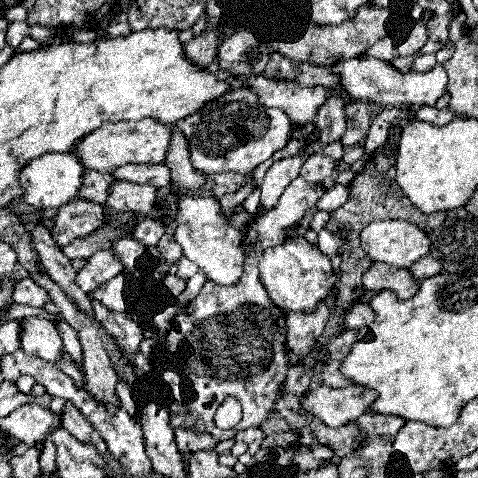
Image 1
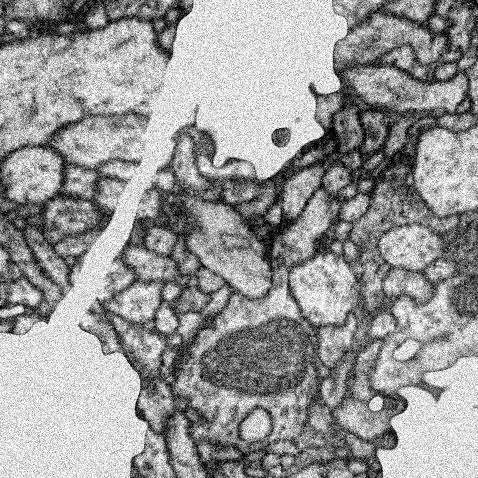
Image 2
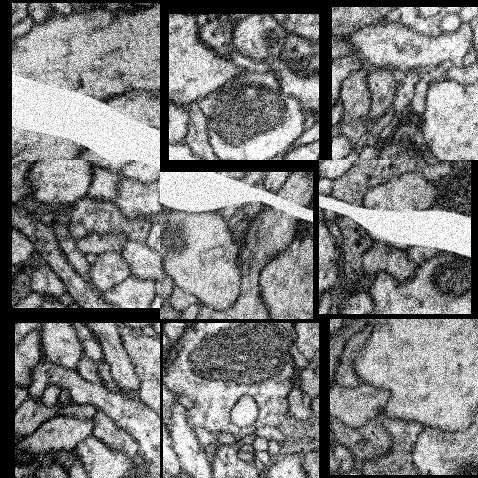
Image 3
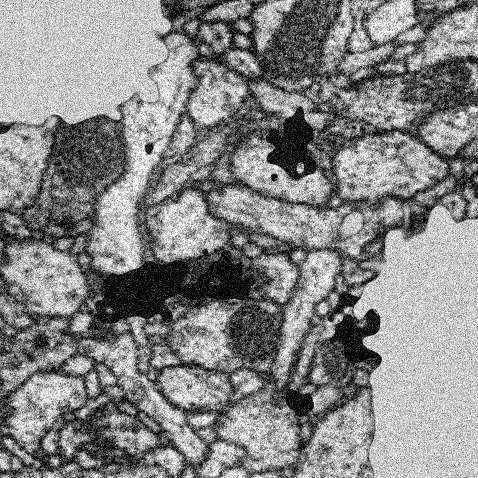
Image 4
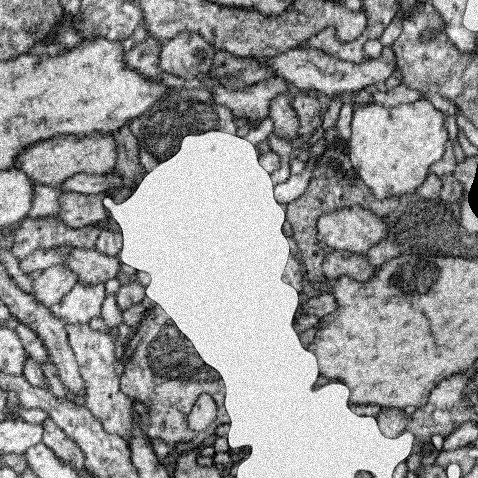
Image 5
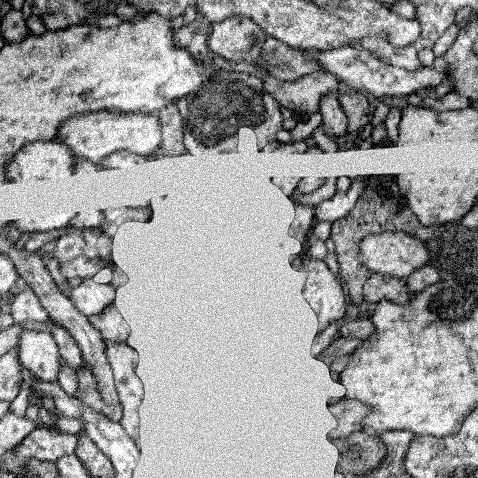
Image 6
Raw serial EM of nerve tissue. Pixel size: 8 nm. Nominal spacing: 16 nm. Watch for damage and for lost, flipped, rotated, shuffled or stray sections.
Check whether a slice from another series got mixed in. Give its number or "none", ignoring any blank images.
4

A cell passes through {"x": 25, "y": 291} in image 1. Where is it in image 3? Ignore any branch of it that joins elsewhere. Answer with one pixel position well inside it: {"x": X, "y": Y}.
{"x": 44, "y": 280}

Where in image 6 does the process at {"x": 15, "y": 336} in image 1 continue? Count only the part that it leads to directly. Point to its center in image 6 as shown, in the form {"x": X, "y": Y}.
{"x": 1, "y": 382}

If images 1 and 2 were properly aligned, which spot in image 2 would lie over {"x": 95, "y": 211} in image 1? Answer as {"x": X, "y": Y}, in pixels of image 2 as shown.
{"x": 84, "y": 207}

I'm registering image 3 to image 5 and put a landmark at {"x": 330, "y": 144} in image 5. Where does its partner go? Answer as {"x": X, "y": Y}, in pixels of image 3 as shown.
{"x": 402, "y": 122}

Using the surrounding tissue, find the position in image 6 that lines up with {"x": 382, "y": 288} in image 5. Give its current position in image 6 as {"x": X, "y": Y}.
{"x": 422, "y": 313}

